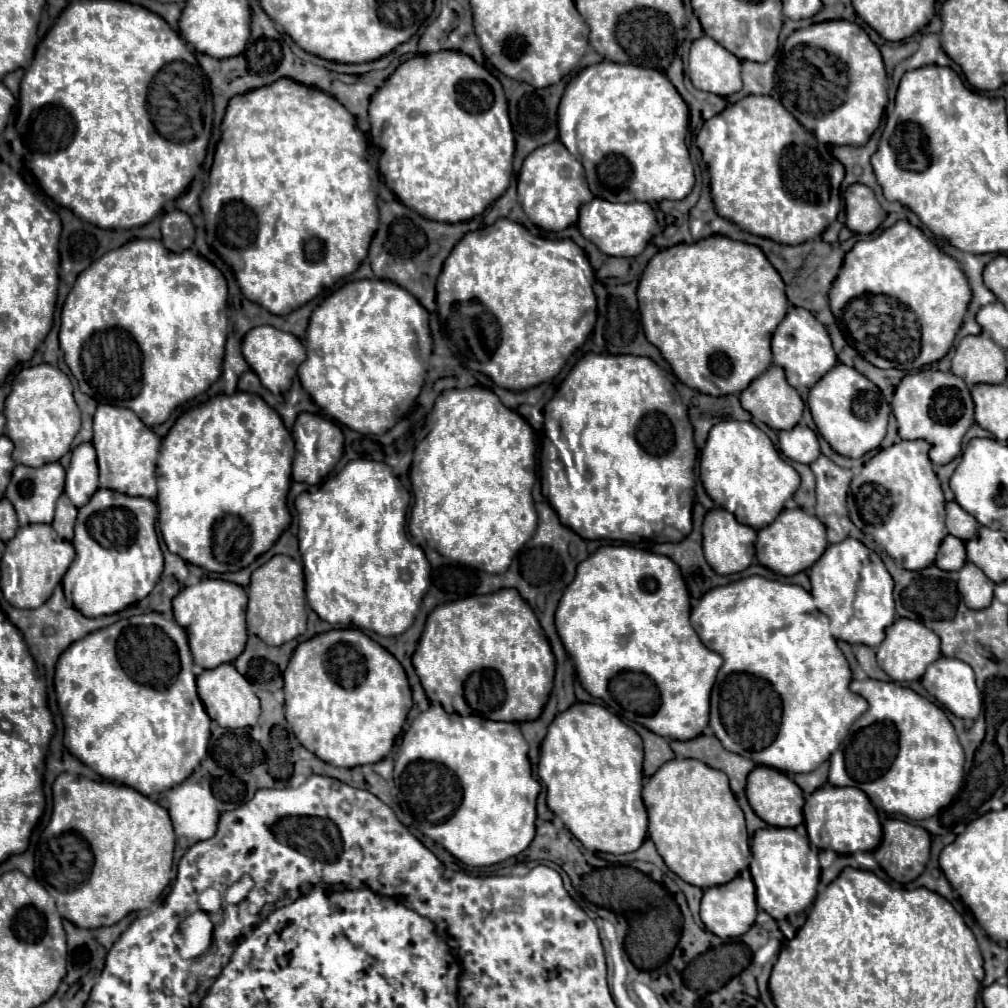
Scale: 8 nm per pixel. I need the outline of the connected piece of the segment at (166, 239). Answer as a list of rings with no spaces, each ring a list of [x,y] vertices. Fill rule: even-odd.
[[[174,210],[162,218],[162,242],[170,252],[188,250],[194,242],[194,224],[188,214]]]

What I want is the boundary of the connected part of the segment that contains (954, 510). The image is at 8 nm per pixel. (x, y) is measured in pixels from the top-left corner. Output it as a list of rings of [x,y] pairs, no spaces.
[[[948,502],[946,504],[946,528],[952,536],[966,542],[966,540],[974,538],[974,534],[978,532],[978,522],[972,514],[962,510],[962,506],[958,506],[958,502]]]

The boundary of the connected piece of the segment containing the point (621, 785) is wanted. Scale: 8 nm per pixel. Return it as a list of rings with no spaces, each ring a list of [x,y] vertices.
[[[572,704],[566,712],[560,712],[548,728],[548,734],[540,746],[538,776],[548,788],[548,808],[560,816],[564,826],[582,842],[586,850],[628,854],[640,848],[646,838],[648,816],[642,804],[642,740],[626,726],[616,714],[608,712],[600,704]]]

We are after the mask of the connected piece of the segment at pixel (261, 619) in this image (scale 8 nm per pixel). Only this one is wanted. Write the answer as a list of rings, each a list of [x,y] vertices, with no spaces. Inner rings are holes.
[[[274,556],[256,572],[248,586],[248,632],[262,638],[268,646],[282,646],[306,632],[306,594],[304,568],[290,556]]]

